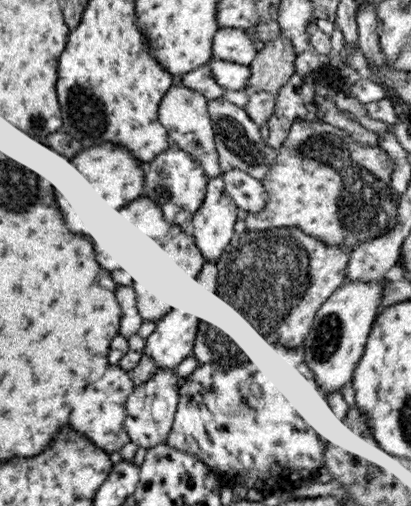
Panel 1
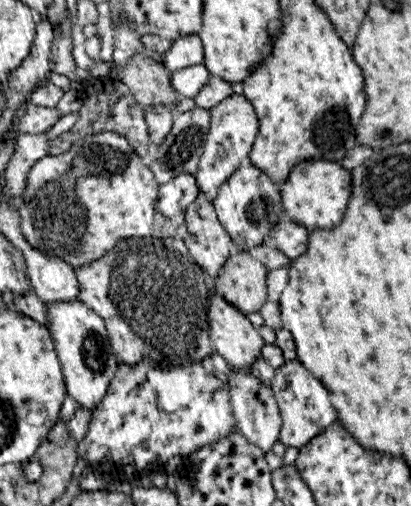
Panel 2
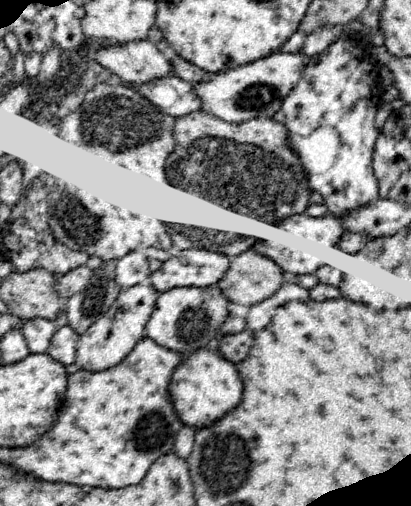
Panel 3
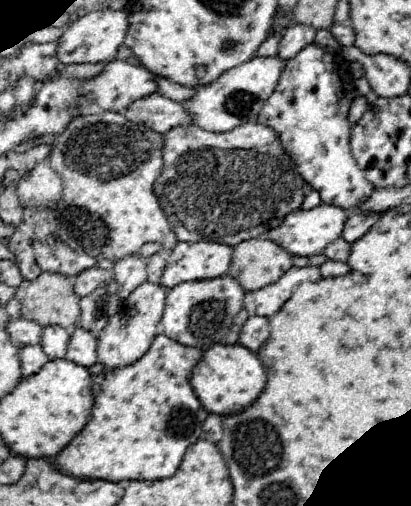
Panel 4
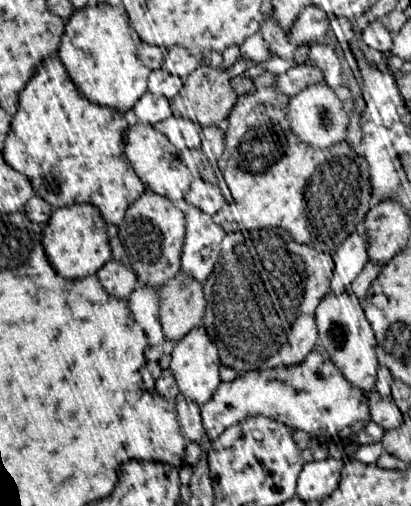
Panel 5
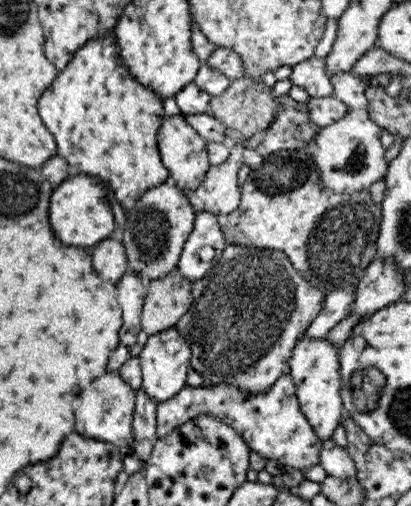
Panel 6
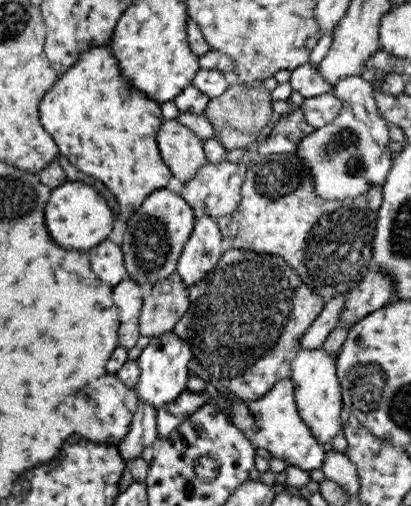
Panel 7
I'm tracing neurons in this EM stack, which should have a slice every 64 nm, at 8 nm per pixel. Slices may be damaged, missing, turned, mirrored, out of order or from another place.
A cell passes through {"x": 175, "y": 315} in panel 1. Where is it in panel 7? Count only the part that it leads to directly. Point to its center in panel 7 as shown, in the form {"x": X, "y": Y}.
{"x": 163, "y": 364}

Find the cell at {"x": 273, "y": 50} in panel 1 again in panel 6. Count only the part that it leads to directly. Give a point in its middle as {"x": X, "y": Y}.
{"x": 247, "y": 107}

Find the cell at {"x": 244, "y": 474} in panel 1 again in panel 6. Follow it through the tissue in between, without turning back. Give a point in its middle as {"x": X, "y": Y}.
{"x": 270, "y": 422}

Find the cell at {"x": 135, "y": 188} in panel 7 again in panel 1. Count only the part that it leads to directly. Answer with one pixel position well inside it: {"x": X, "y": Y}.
{"x": 107, "y": 84}

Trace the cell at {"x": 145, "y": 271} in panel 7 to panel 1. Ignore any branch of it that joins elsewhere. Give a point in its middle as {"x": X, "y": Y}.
{"x": 176, "y": 183}

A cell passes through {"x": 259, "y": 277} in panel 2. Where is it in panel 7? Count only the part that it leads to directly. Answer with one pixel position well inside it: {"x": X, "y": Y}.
{"x": 168, "y": 300}

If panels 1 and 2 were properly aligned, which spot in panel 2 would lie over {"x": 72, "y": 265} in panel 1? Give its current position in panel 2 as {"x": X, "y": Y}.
{"x": 330, "y": 256}

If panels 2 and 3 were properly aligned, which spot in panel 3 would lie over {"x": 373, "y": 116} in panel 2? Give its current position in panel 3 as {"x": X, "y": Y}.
{"x": 153, "y": 480}

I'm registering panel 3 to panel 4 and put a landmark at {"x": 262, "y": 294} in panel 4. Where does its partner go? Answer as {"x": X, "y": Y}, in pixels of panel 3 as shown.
{"x": 255, "y": 308}

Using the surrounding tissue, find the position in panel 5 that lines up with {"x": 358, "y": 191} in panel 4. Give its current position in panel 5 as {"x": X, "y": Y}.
{"x": 218, "y": 417}

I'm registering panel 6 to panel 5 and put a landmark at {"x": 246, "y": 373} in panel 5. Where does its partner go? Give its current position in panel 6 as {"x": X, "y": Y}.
{"x": 212, "y": 380}

